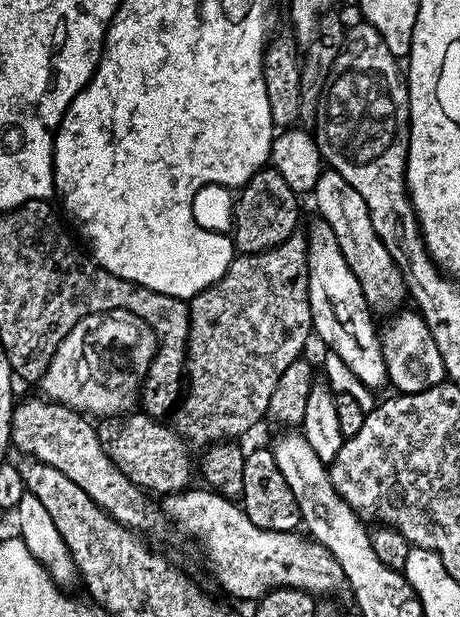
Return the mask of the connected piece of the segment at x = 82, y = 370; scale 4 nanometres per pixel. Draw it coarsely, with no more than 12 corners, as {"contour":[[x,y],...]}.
{"contour":[[87,314],[41,377],[44,399],[113,418],[138,403],[155,334]]}

